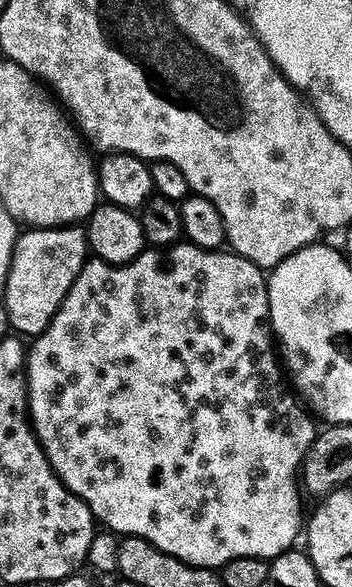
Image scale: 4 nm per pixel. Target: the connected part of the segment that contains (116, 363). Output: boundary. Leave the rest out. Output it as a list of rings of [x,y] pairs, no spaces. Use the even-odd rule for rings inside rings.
[[[179,242],[165,250],[147,250],[141,256],[136,257],[131,264],[115,266],[105,264],[102,260],[94,258],[82,267],[81,274],[76,278],[72,290],[68,290],[68,298],[64,298],[64,302],[60,306],[56,318],[48,326],[48,330],[44,330],[44,334],[37,337],[29,345],[26,357],[26,398],[28,401],[28,420],[32,425],[32,431],[38,445],[44,450],[44,454],[48,458],[52,470],[57,474],[58,481],[72,494],[76,494],[76,498],[80,498],[89,506],[95,521],[101,527],[103,524],[104,527],[111,528],[114,532],[119,532],[119,537],[122,538],[135,536],[152,546],[156,546],[156,550],[160,550],[180,562],[191,564],[197,568],[208,568],[211,570],[221,570],[234,559],[260,559],[271,562],[285,552],[289,552],[290,549],[293,549],[298,544],[296,542],[297,540],[299,542],[304,532],[304,514],[302,518],[302,498],[304,499],[304,492],[300,487],[300,473],[303,469],[306,455],[312,450],[313,443],[318,438],[320,428],[314,425],[316,423],[315,417],[308,414],[307,409],[300,403],[299,397],[288,387],[288,380],[284,375],[283,365],[276,355],[276,344],[272,339],[272,329],[270,327],[269,289],[270,285],[267,273],[263,269],[257,268],[252,262],[248,262],[248,258],[235,256],[233,251],[230,250],[206,252],[204,249],[197,248],[197,246],[189,242]]]

